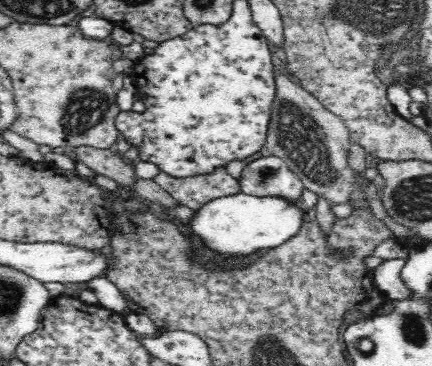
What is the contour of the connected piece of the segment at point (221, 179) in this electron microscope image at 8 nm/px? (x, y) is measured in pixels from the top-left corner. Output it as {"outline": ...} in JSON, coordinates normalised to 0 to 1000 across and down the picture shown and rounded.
{"outline":[[[512,464],[493,481],[475,486],[396,486],[387,475],[363,475],[354,486],[359,503],[373,514],[391,519],[400,541],[410,541],[419,557],[447,568],[447,574],[470,574],[484,552],[498,552],[521,536],[544,536],[563,525],[563,508],[553,492],[535,486],[525,464]]]}

